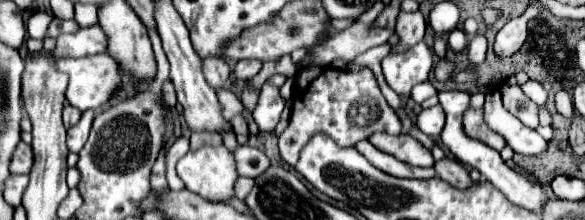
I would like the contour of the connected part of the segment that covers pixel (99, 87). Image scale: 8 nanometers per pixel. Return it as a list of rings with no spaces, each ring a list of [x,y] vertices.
[[[107,52],[57,60],[57,70],[69,76],[65,96],[69,104],[79,110],[103,108],[121,84],[121,78],[117,76],[117,62]]]

